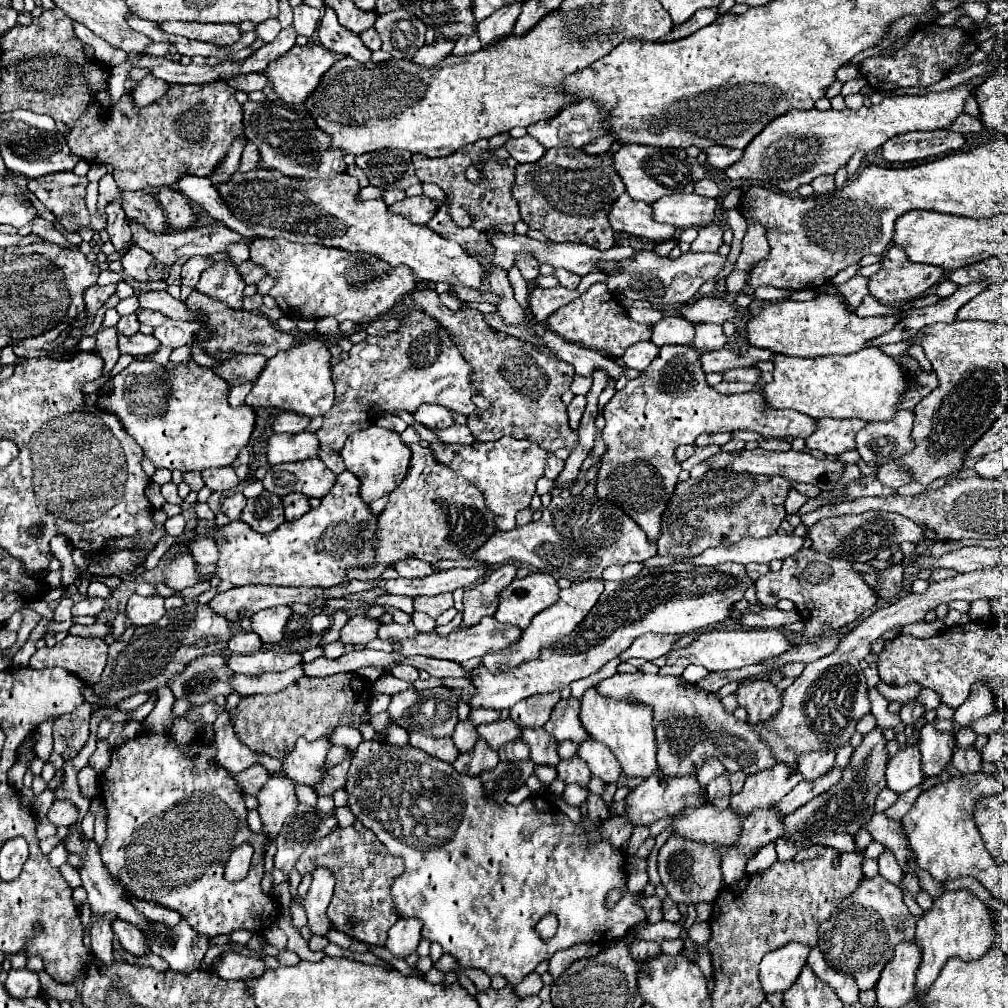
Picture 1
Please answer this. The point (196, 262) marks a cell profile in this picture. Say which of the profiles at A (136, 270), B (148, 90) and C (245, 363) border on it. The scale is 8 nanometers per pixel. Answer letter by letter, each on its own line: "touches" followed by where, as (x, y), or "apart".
A: apart
B: apart
C: apart

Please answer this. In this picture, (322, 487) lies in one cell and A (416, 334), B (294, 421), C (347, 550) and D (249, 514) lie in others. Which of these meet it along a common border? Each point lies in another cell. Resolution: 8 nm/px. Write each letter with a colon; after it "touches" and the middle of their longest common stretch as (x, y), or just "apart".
A: touches (327, 466)
B: apart
C: touches (331, 487)
D: touches (273, 493)

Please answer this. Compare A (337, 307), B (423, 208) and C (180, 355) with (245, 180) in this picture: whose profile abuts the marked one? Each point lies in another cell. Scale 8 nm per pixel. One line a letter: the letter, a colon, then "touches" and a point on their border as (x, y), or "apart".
A: touches (347, 251)
B: touches (404, 216)
C: apart

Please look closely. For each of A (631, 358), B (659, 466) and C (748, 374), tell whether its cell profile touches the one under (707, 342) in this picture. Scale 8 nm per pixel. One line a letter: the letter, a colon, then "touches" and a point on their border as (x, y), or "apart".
A: apart
B: touches (696, 349)
C: apart

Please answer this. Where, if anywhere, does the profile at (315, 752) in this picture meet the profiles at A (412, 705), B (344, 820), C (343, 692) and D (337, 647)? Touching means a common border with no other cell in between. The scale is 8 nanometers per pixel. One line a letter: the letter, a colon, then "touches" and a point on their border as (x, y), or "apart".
A: apart
B: apart
C: touches (304, 738)
D: apart

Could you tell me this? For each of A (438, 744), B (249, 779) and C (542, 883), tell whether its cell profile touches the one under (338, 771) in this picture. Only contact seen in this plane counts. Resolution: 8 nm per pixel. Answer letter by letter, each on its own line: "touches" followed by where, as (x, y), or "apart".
A: apart
B: apart
C: touches (347, 772)

